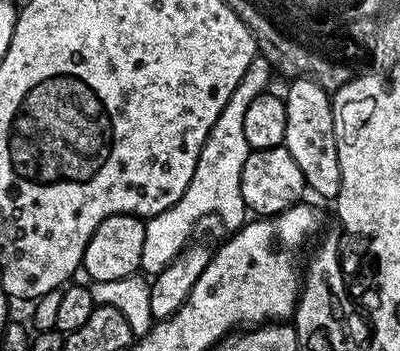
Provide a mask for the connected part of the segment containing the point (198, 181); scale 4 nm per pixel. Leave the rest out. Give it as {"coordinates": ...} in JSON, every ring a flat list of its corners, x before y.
{"coordinates":[[256,56,253,64,245,68,245,76,241,76,237,88,233,88,233,96,229,96,225,108,221,108,221,116,217,116,201,148,193,180,189,180,189,188,185,188,181,200,177,200,177,204,165,212,146,219,145,245,141,248,139,265,139,270,144,275,159,274,181,251,186,250,192,241,191,233,194,232,195,225,206,214,216,214,223,221,227,232,241,229,248,221,249,211,241,196,241,168,245,168,245,160,252,152,249,140,245,140,245,112,249,109,249,104,257,100,257,96,268,93,270,86,267,85,271,78,273,79,273,71,269,60]]}

